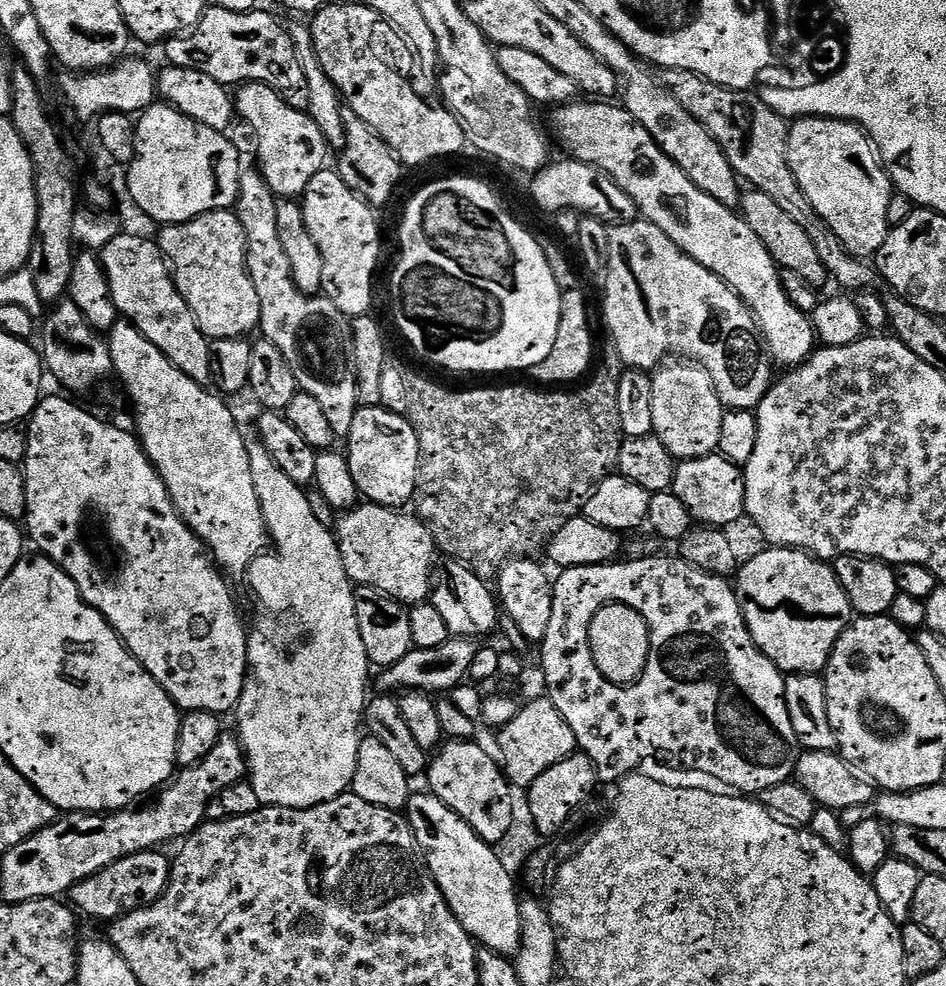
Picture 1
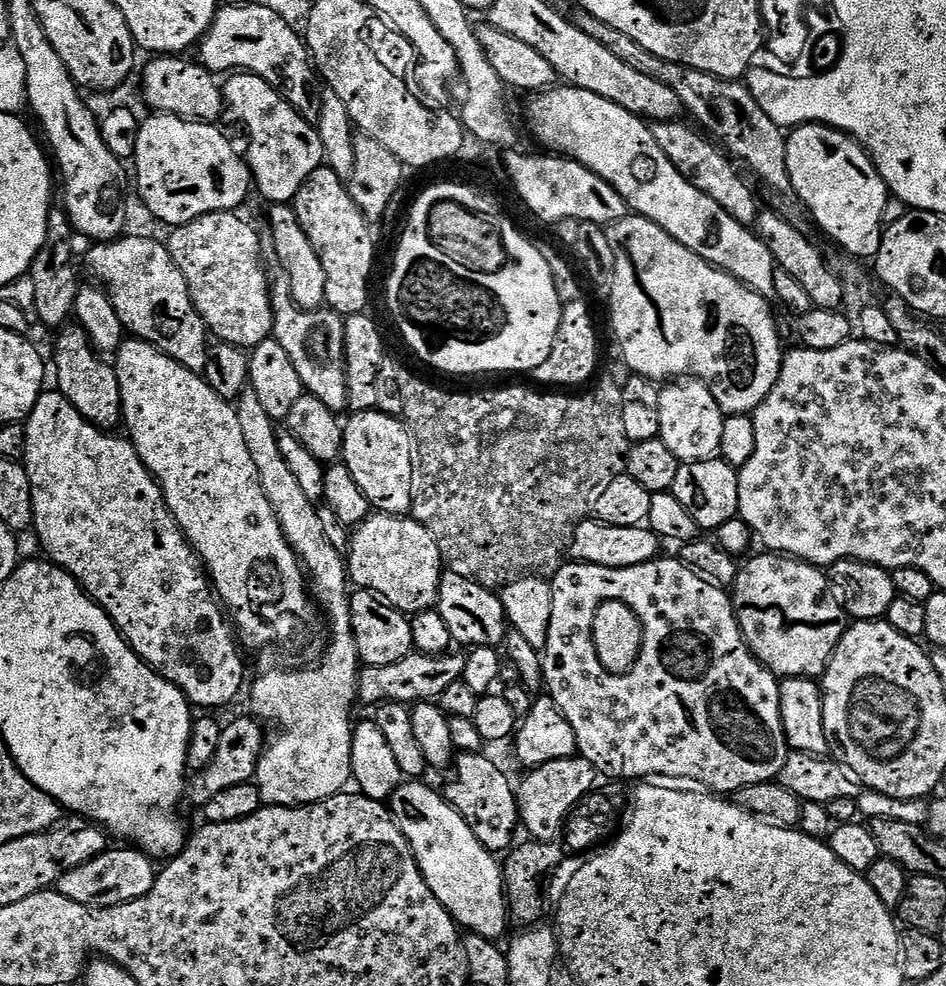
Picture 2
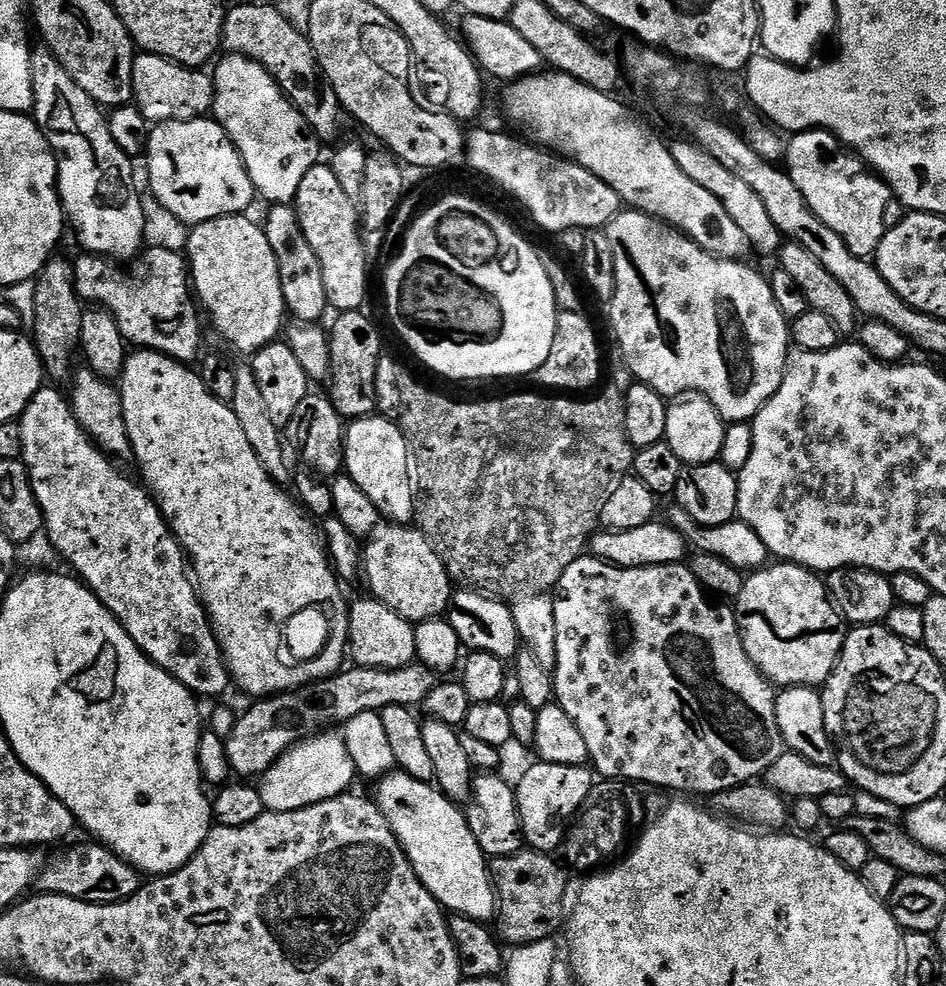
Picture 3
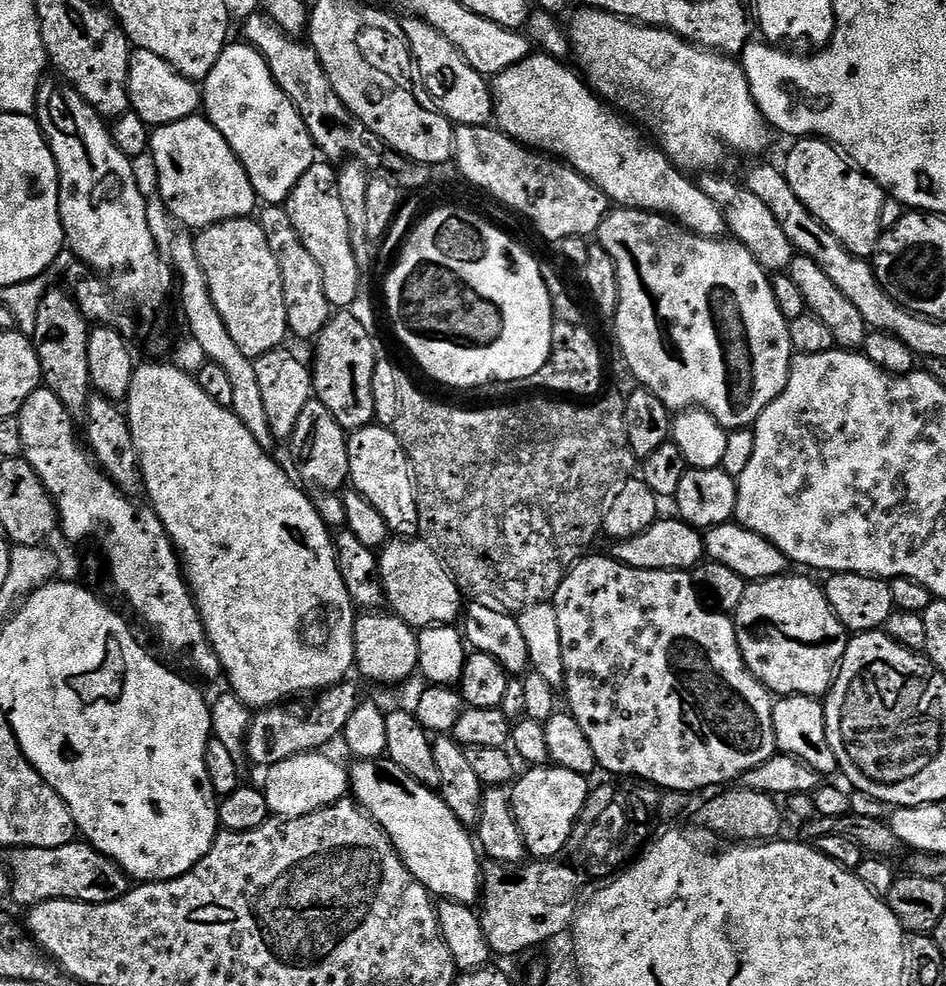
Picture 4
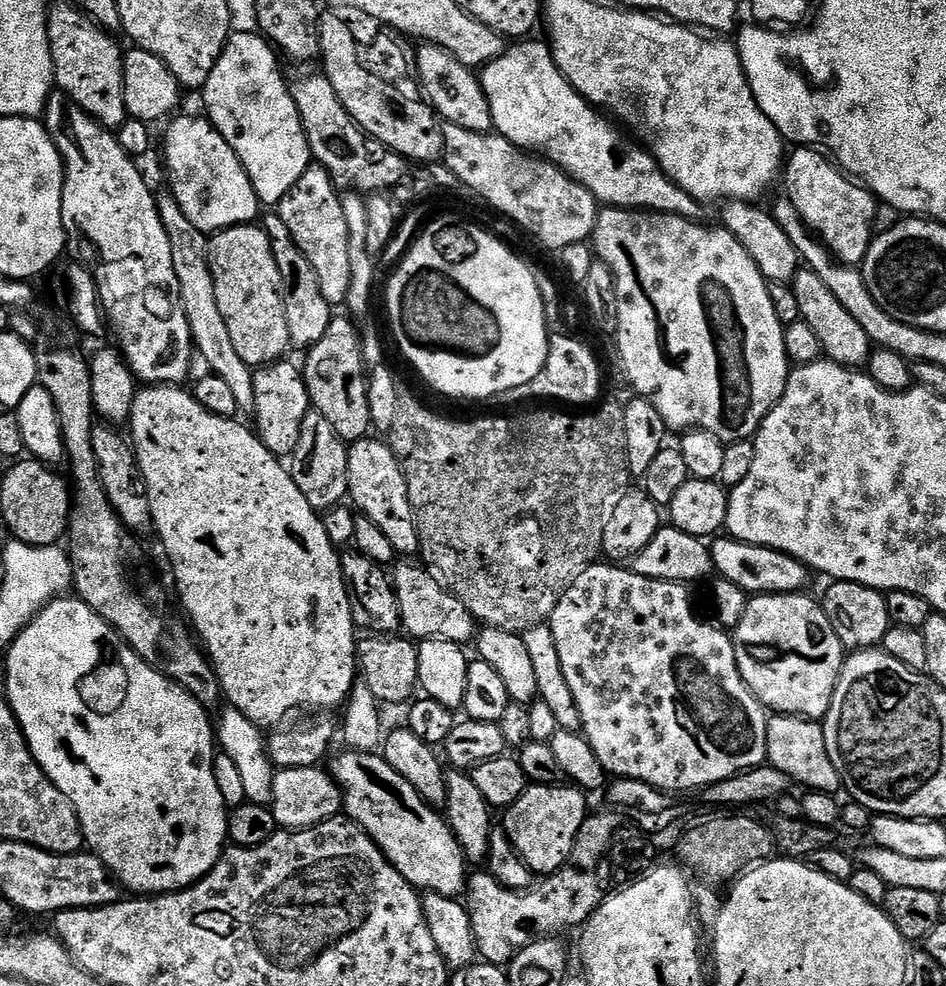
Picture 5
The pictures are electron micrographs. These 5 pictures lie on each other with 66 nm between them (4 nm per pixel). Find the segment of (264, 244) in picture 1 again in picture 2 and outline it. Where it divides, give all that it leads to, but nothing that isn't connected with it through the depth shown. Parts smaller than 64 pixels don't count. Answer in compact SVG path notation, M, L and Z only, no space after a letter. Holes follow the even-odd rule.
M273 279L270 284L272 336L280 343L282 350L290 354L290 362L294 362L294 370L298 370L305 393L321 400L330 411L343 413L348 408L345 317L331 310L302 310L290 294L287 279L279 279Z

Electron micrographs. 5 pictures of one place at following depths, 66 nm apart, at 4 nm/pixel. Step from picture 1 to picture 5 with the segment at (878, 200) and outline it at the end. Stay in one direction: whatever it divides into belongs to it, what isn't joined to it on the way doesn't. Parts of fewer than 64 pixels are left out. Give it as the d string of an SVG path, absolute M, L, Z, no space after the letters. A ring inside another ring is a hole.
M812 146L791 149L782 168L782 184L783 180L788 187L787 199L792 201L805 224L819 236L833 257L841 264L863 265L866 250L874 239L872 223L876 220L876 197L863 184L841 171L823 151Z

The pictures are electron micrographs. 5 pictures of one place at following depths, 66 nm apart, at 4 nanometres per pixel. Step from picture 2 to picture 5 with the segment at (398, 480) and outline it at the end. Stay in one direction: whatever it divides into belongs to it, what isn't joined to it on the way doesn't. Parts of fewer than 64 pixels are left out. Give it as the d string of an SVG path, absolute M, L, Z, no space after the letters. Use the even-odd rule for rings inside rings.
M372 439L355 441L349 447L348 496L351 503L390 538L390 546L394 546L397 554L415 557L420 550L420 532L416 529L416 510L408 497L408 483L400 469L400 460L392 453L391 443Z

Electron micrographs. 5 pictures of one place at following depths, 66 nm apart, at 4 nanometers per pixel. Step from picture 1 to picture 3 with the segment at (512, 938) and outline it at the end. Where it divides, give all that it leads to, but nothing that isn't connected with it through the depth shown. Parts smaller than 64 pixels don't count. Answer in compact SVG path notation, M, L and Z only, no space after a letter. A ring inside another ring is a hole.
M399 770L381 776L374 788L381 814L403 846L418 878L440 907L472 920L491 921L498 912L496 890L492 887L489 861L470 830L467 815L429 781Z

